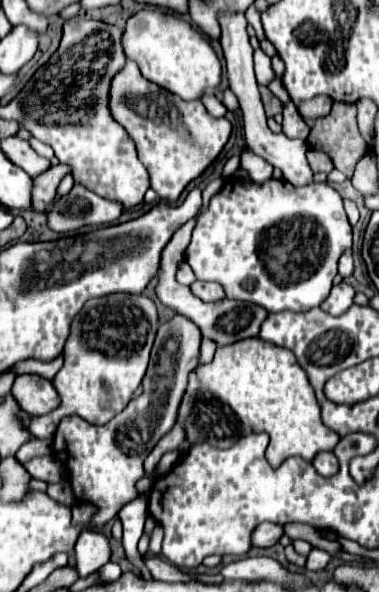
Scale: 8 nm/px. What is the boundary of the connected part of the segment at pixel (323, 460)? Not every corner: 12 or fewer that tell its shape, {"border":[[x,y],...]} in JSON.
{"border":[[321,452],[313,466],[325,478],[339,470],[333,452]]}

